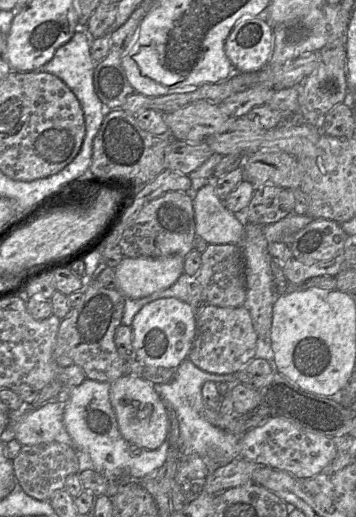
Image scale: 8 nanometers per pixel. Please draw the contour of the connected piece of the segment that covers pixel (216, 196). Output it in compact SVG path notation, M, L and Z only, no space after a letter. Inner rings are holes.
M239 167L201 187L193 199L193 208L196 224L196 235L203 238L208 244L240 245L244 234L244 224L236 214L228 210L223 201L243 180L243 170Z

